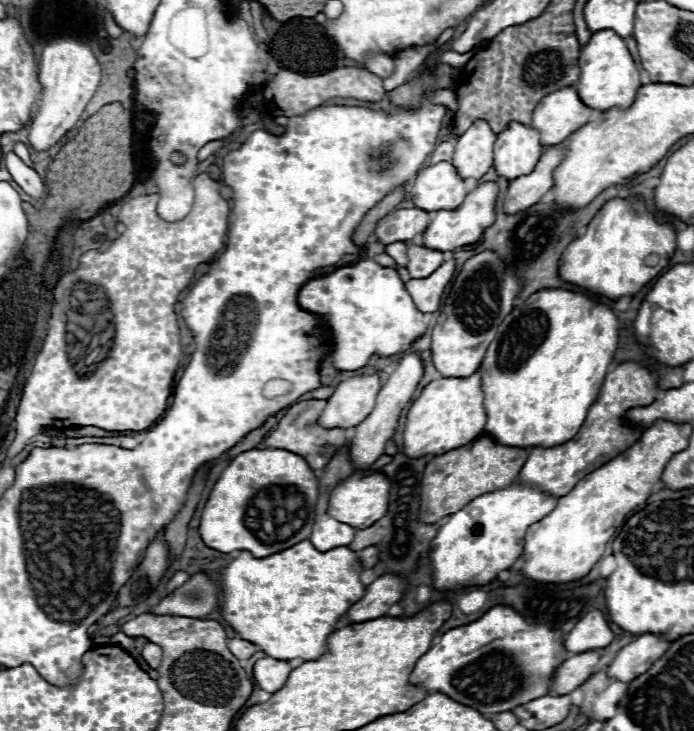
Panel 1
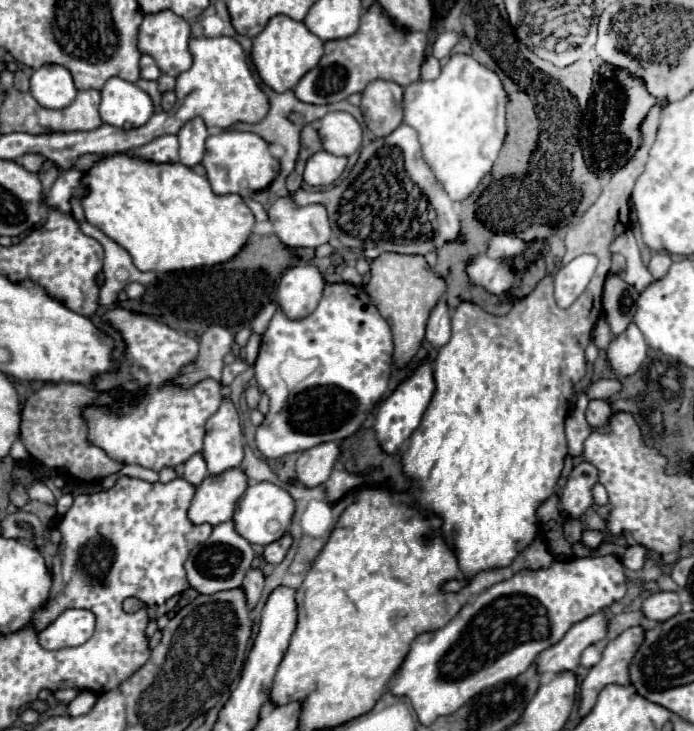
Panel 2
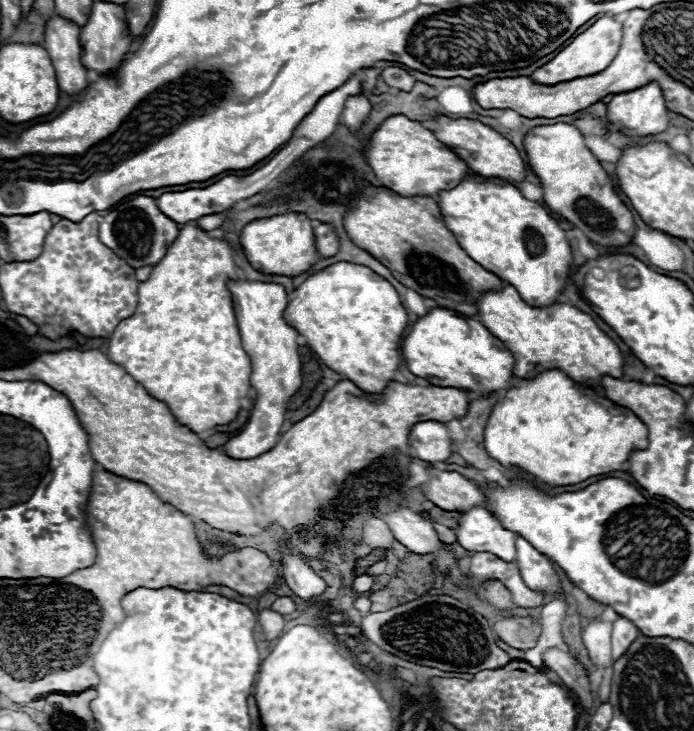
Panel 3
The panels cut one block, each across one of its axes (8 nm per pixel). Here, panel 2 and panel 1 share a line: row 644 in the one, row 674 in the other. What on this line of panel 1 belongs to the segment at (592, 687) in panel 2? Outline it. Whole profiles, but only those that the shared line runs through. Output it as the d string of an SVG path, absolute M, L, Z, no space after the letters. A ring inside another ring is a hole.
M642 634L616 654L606 674L618 682L630 682L630 678L636 678L642 670L648 670L650 662L666 652L666 646L670 646L670 642L662 636Z

